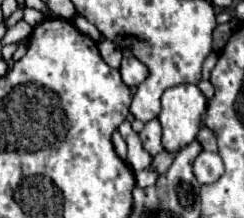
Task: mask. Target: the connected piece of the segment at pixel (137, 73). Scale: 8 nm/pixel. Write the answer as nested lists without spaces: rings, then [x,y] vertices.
[[[123,58],[119,72],[121,72],[123,82],[125,82],[129,88],[139,86],[139,84],[149,76],[147,66],[145,66],[143,62],[139,62],[137,58]]]

